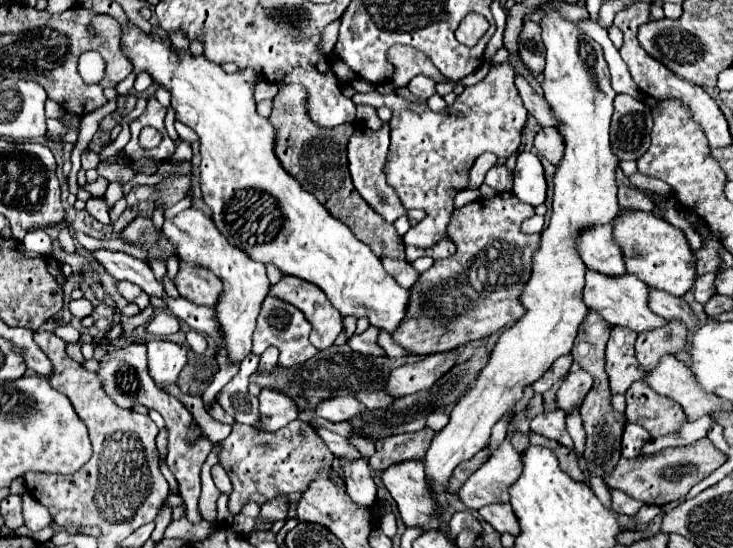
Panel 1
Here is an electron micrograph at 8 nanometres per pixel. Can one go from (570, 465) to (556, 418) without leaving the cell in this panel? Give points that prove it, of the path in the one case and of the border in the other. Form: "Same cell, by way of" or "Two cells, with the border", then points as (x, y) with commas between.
Two cells, with the border (531, 433), (536, 433), (537, 435), (544, 436), (544, 438), (549, 438), (550, 440), (555, 440), (562, 446), (565, 446), (569, 449), (573, 449)

